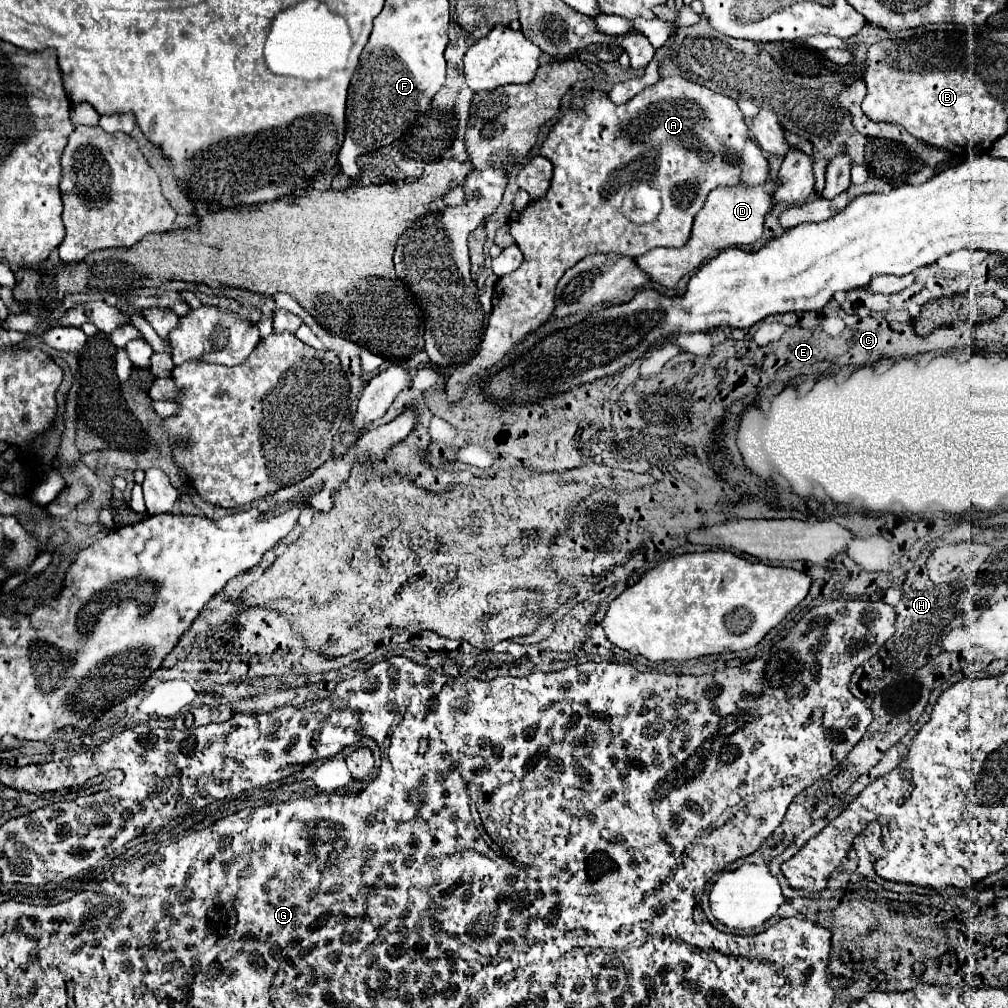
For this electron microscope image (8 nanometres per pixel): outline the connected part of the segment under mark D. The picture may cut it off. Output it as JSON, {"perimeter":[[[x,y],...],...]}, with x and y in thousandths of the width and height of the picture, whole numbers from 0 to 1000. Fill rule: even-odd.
{"perimeter":[[[761,180],[751,186],[731,184],[731,186],[723,186],[723,188],[721,186],[707,188],[701,193],[695,209],[689,213],[688,231],[686,231],[686,237],[682,239],[682,243],[678,243],[674,247],[658,247],[658,245],[648,247],[646,251],[640,251],[630,257],[632,265],[638,271],[642,271],[644,279],[648,279],[656,285],[662,285],[662,287],[670,287],[674,277],[691,269],[699,259],[707,257],[713,249],[717,249],[721,245],[749,241],[757,233],[757,219],[759,219],[759,213],[765,209],[769,186],[771,186],[771,180]]]}

